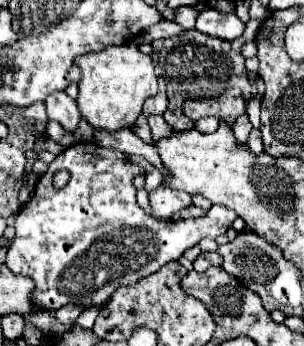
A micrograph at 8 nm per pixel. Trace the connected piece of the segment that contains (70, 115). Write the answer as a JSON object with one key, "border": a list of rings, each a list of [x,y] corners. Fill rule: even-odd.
{"border":[[[67,93],[49,95],[47,101],[45,101],[45,107],[47,107],[47,117],[61,123],[61,127],[65,131],[73,133],[77,129],[81,115],[79,115],[75,99],[71,99]]]}

